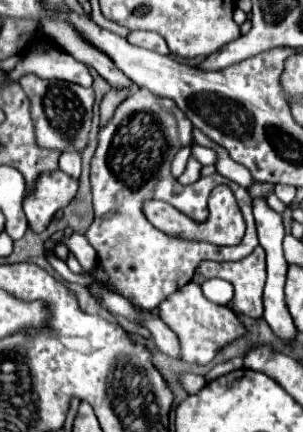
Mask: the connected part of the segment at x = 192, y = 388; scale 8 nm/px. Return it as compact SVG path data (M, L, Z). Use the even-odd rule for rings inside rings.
M186 374L186 376L182 376L182 384L188 390L188 394L194 394L204 386L204 378L202 376L194 376L194 374Z

